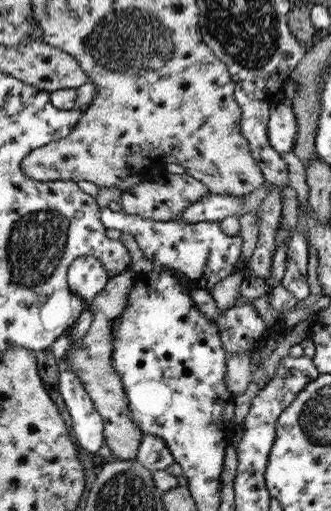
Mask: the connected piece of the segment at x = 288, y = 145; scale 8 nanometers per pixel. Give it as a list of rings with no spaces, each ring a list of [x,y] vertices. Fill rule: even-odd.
[[[278,101],[272,105],[266,131],[269,146],[273,151],[279,155],[292,153],[297,137],[296,123],[292,105],[285,106]]]

